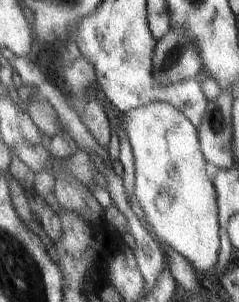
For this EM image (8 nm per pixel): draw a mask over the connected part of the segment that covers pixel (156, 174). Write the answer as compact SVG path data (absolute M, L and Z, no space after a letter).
M153 101L139 108L132 108L123 115L122 129L126 131L128 143L135 161L135 195L145 213L146 221L152 225L157 237L173 247L200 273L212 270L219 260L220 238L216 190L206 174L207 161L200 149L197 129L184 114L168 102Z

